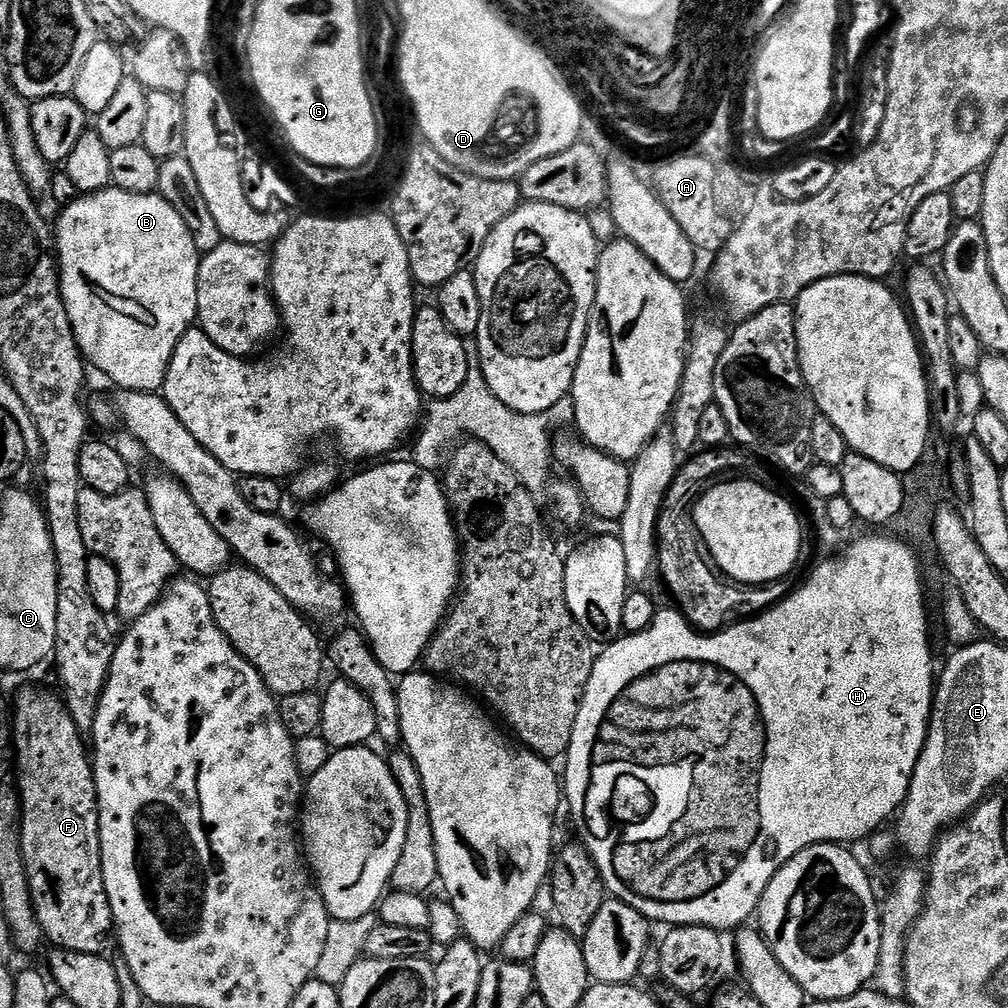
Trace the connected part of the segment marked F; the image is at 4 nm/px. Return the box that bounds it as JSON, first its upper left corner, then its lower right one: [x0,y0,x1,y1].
[12,688,114,956]

